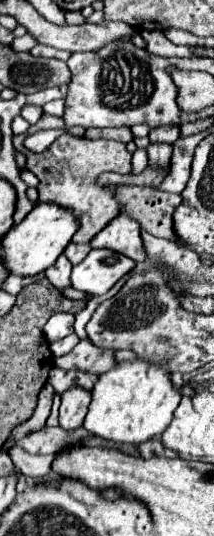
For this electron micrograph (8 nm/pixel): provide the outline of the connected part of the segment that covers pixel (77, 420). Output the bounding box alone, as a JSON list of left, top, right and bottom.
[60,385,92,429]

